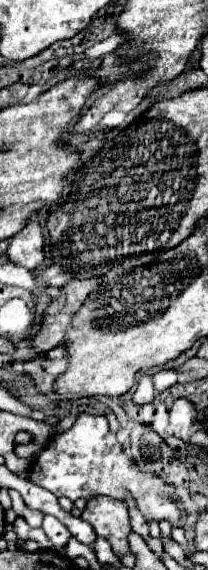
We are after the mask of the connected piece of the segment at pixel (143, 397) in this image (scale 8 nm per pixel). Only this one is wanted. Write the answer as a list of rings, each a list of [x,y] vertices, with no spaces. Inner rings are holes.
[[[142,373],[138,377],[138,387],[136,387],[132,401],[136,405],[144,405],[144,403],[152,403],[154,399],[156,399],[156,389],[154,389],[154,383],[152,383],[152,375]]]

